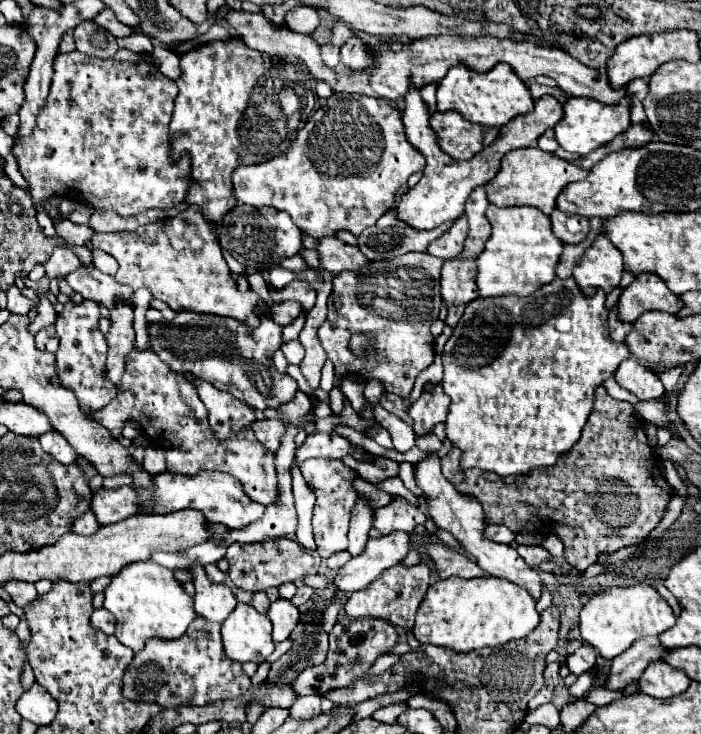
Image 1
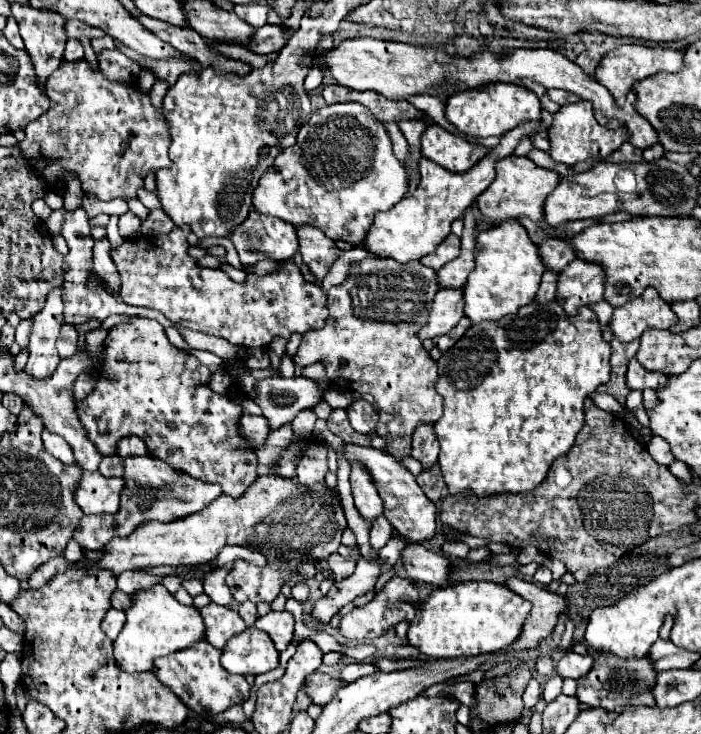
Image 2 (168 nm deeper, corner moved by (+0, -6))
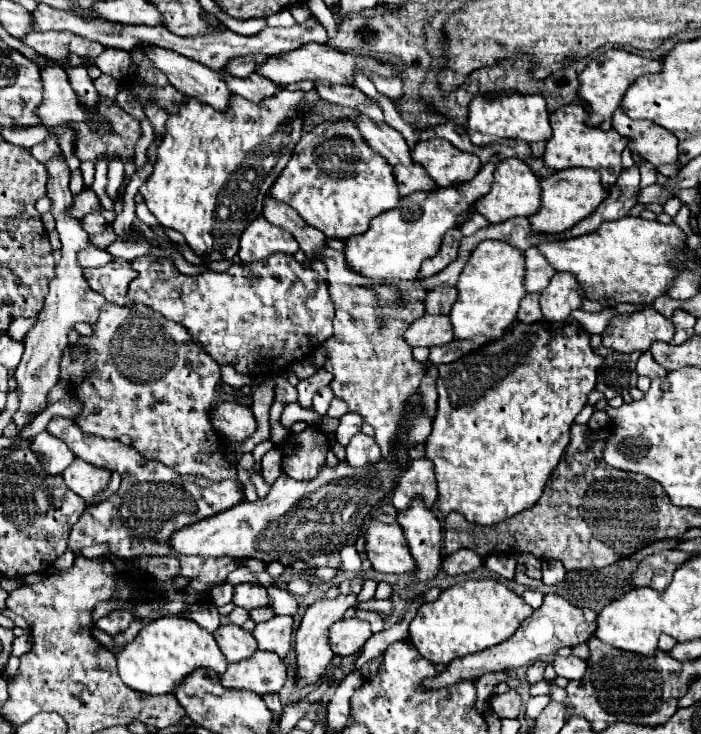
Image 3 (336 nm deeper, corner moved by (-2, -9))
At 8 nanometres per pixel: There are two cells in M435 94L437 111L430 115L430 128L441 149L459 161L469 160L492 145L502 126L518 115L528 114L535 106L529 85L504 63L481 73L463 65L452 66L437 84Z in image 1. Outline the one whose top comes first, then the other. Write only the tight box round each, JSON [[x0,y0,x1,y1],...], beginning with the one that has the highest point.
[[437,63,535,129],[430,111,499,161]]

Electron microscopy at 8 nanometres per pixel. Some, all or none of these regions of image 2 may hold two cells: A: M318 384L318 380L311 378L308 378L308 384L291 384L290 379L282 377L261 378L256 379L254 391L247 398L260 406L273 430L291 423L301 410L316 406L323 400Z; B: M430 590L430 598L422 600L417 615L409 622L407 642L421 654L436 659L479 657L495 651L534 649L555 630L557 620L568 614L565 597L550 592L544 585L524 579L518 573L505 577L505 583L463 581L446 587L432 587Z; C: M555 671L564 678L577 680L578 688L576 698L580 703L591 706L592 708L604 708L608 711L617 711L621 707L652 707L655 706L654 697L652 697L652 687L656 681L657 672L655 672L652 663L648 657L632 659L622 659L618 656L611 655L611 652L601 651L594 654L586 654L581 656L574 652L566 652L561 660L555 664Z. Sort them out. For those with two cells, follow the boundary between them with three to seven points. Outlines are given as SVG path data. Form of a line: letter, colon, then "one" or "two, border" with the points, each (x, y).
A: one
B: two, border (504, 585), (525, 597), (531, 604), (521, 633), (508, 649)
C: two, border (595, 656), (589, 670), (577, 680)

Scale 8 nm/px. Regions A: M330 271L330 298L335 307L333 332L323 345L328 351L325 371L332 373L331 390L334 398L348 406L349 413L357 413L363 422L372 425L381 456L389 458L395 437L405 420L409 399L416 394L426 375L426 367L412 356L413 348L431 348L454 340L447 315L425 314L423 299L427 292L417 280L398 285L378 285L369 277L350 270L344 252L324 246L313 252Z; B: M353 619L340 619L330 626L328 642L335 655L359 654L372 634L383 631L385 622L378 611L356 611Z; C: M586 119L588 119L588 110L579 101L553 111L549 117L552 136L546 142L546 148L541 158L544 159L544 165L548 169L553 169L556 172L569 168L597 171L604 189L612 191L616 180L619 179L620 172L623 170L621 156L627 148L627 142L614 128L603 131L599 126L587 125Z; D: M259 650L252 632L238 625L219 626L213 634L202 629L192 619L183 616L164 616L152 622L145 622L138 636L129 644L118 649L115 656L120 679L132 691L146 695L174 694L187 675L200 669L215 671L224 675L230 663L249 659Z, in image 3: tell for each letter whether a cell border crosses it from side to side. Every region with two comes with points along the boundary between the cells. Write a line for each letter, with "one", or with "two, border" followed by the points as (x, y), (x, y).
A: two, border (424, 313), (402, 335), (403, 339), (412, 348)
B: two, border (357, 618), (365, 620), (373, 633)
C: one
D: two, border (213, 634), (215, 642), (229, 663)

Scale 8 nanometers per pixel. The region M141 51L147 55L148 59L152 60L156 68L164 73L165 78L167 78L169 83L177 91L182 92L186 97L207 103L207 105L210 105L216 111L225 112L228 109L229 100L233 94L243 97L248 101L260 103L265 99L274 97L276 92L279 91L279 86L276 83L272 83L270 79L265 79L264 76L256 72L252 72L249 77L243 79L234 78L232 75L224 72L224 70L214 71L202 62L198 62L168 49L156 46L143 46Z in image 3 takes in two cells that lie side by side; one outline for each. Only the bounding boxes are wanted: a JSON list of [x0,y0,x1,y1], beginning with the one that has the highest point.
[[141,46,233,112],[219,70,279,103]]

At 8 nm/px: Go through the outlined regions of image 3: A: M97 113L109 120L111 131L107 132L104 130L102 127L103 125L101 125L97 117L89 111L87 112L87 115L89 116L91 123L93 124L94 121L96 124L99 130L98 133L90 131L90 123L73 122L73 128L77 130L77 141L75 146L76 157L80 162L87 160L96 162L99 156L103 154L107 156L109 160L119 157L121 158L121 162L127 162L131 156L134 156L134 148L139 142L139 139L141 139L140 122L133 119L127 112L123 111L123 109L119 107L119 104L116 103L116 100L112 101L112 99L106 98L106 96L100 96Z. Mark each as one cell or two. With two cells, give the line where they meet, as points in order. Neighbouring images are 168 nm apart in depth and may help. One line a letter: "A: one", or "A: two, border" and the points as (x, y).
A: one

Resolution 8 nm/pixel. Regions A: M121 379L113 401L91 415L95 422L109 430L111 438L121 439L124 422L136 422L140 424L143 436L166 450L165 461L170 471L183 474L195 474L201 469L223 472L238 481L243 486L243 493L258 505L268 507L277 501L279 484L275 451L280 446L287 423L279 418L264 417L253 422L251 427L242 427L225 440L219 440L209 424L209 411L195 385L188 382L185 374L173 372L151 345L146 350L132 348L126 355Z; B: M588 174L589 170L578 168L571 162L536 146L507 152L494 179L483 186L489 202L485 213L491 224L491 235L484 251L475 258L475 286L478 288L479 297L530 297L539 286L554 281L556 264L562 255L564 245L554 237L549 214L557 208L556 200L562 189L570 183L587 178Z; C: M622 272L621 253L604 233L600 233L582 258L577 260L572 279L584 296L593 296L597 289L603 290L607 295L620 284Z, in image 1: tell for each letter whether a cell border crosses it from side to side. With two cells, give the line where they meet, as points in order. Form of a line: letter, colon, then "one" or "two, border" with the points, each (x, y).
A: two, border (251, 427), (256, 438), (267, 448), (274, 451)
B: two, border (489, 203), (499, 207), (530, 205), (548, 215)
C: one

